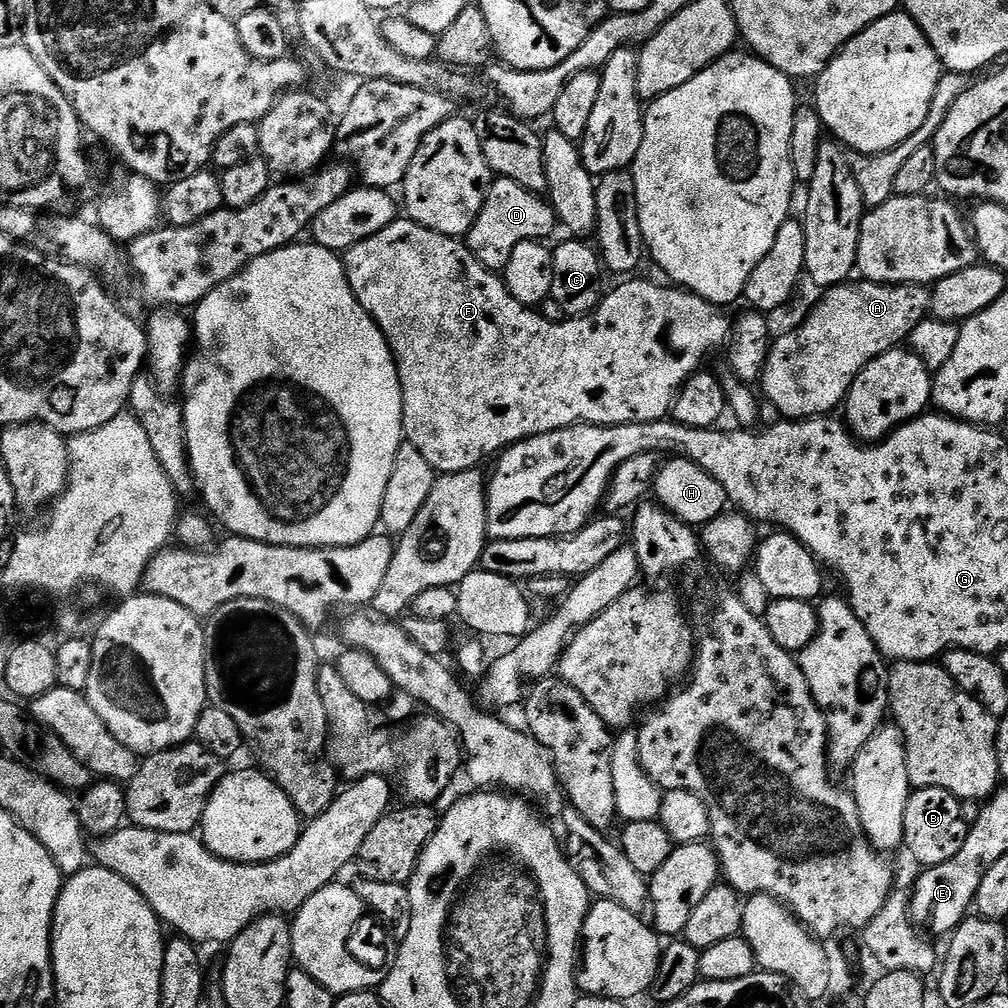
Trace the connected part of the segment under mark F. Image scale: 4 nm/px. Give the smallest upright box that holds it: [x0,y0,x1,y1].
[342,218,730,474]

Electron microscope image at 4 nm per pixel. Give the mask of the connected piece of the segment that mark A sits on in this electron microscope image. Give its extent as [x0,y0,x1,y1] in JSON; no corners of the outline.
[762,279,932,420]

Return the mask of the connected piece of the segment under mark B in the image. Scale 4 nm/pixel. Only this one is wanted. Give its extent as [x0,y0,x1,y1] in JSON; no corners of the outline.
[903,788,969,869]

